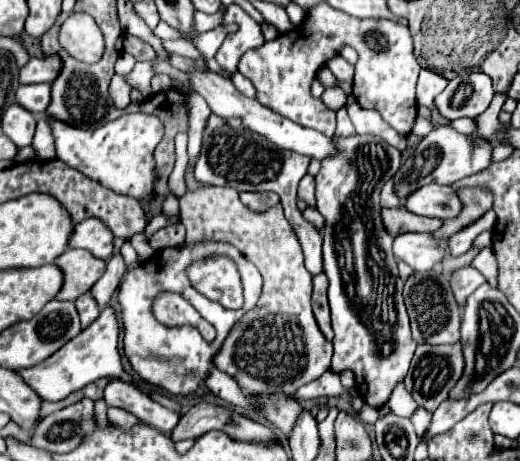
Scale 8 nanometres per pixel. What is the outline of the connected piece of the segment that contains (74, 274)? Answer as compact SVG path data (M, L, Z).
M68 249L60 257L56 257L54 265L62 271L64 283L58 291L56 299L62 301L74 301L82 293L90 291L94 281L100 279L104 273L104 261L94 259L88 251L82 249Z

